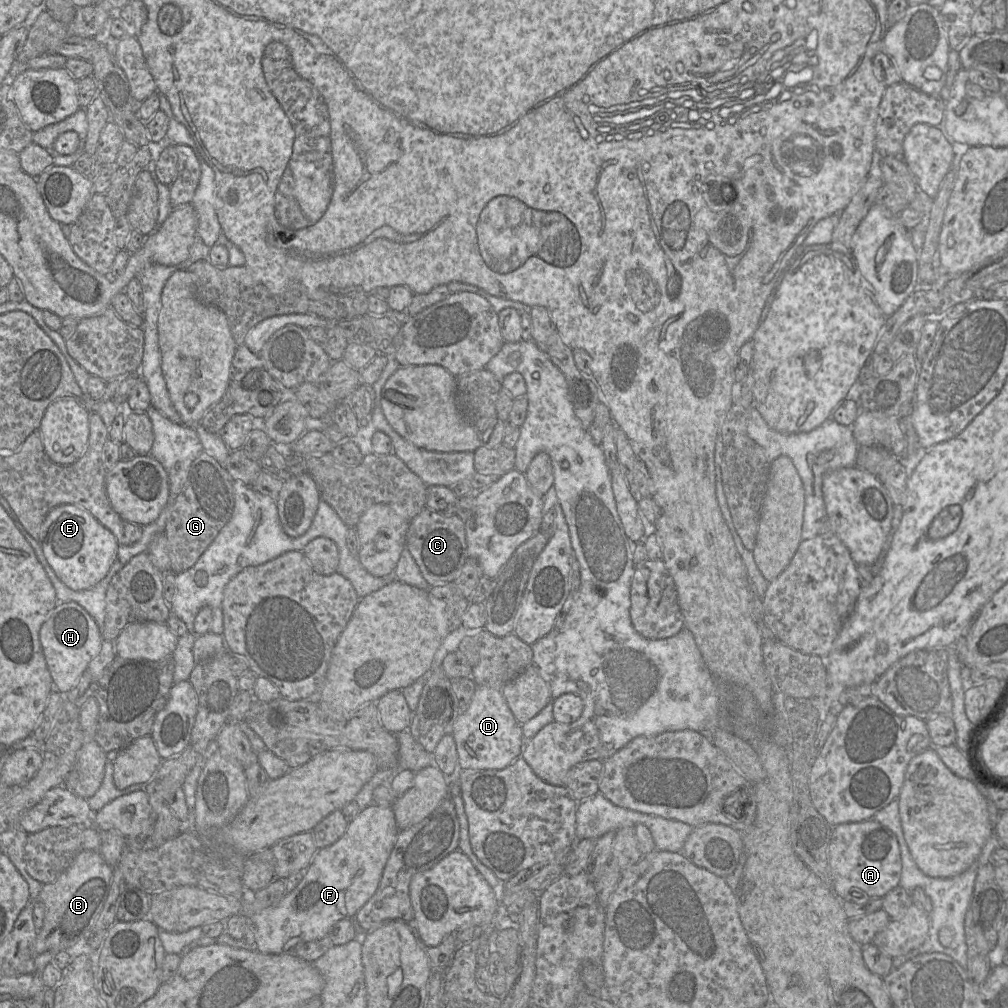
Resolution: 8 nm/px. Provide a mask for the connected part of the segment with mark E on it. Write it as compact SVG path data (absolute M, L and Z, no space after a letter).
M76 505L52 509L42 524L38 542L57 577L74 591L87 590L99 583L117 559L119 548L114 534Z

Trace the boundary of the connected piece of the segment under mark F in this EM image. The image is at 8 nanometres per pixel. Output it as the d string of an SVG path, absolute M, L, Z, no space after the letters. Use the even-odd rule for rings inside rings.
M371 803L362 808L336 842L317 850L304 877L291 892L286 893L276 906L265 908L248 918L256 927L255 949L264 954L293 952L298 944L321 939L327 936L336 922L356 915L377 890L399 831L391 806Z

